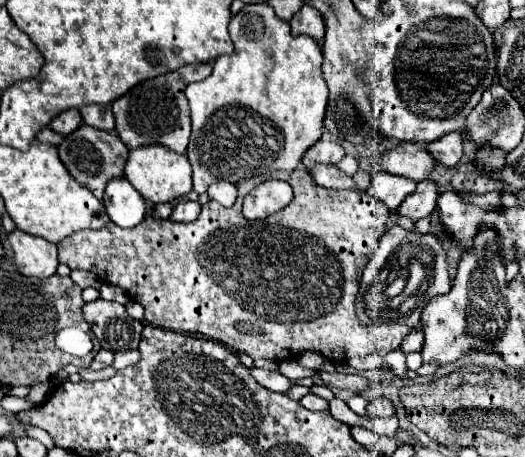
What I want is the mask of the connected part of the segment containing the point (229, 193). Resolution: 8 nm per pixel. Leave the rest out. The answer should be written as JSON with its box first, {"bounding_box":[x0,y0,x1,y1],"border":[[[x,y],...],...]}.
{"bounding_box":[206,180,236,206],"border":[[[216,180],[216,184],[210,184],[206,192],[212,200],[220,202],[222,206],[232,206],[234,200],[236,200],[236,186],[232,186],[230,182]]]}

